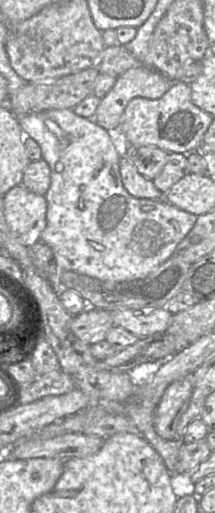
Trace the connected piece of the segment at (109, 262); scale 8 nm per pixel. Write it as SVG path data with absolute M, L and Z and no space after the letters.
M54 109L25 116L16 116L16 118L18 119L18 124L24 136L29 136L39 144L42 151L42 159L45 160L50 167L51 182L45 194L47 202L46 227L41 233L40 241L43 241L52 249L60 273L73 271L101 281L110 282L125 282L145 278L175 253L179 243L194 227L198 216L179 209L168 203L165 199L153 200L136 198L126 190L120 175L119 161L121 156L117 152L108 130L95 122L95 114L90 118L84 118L78 116L73 109Z

